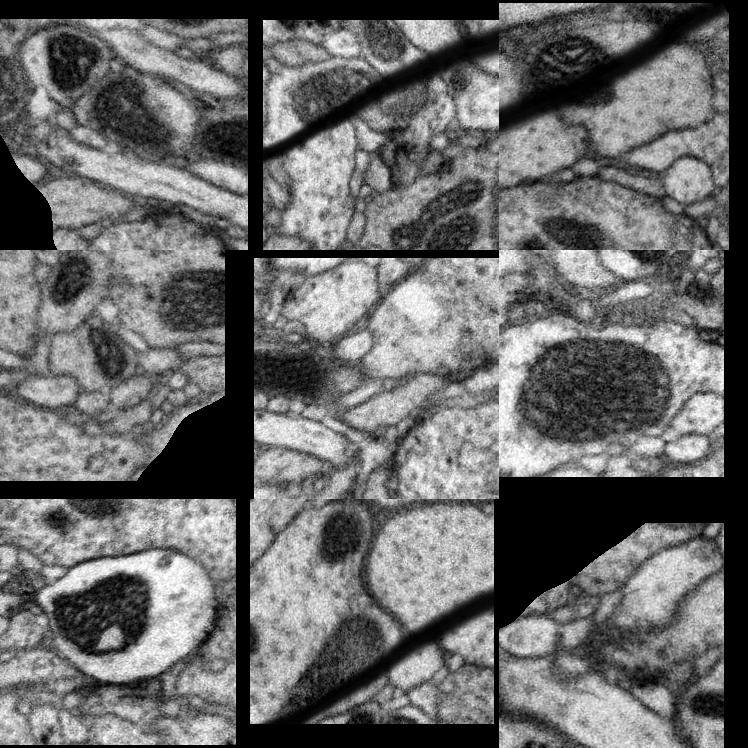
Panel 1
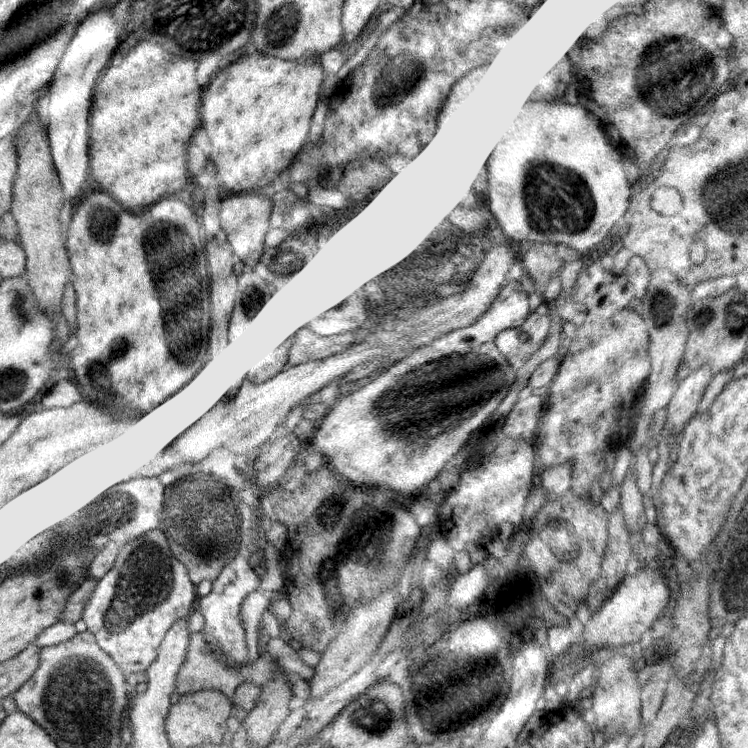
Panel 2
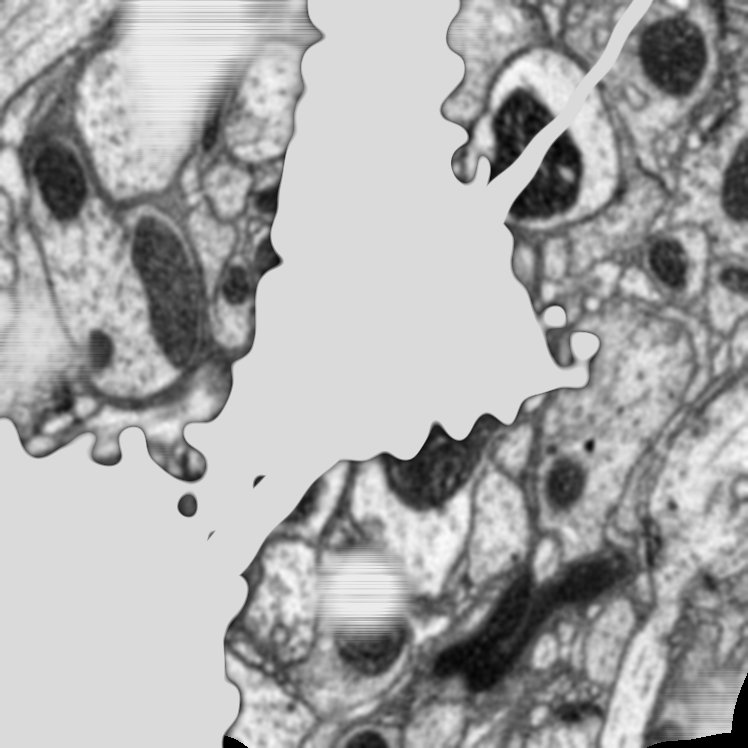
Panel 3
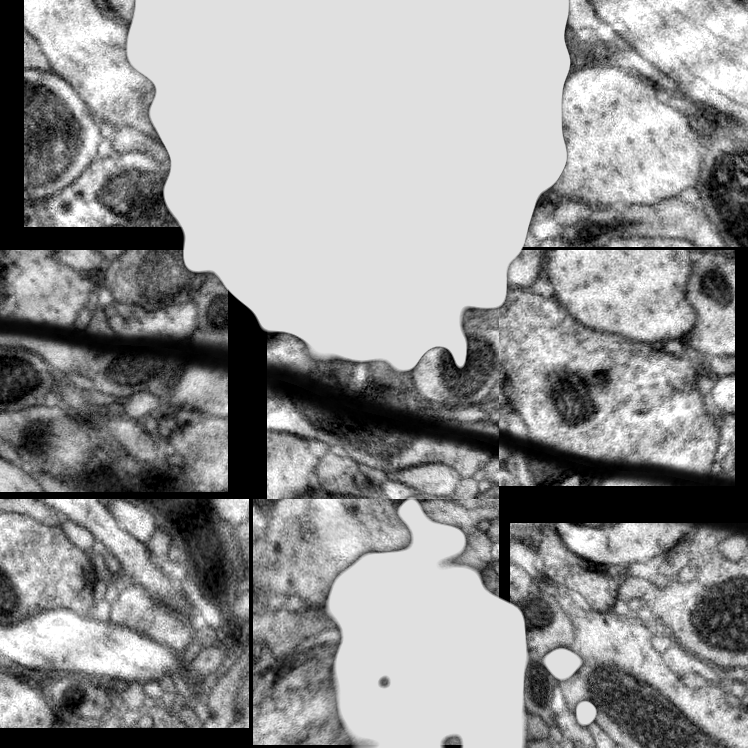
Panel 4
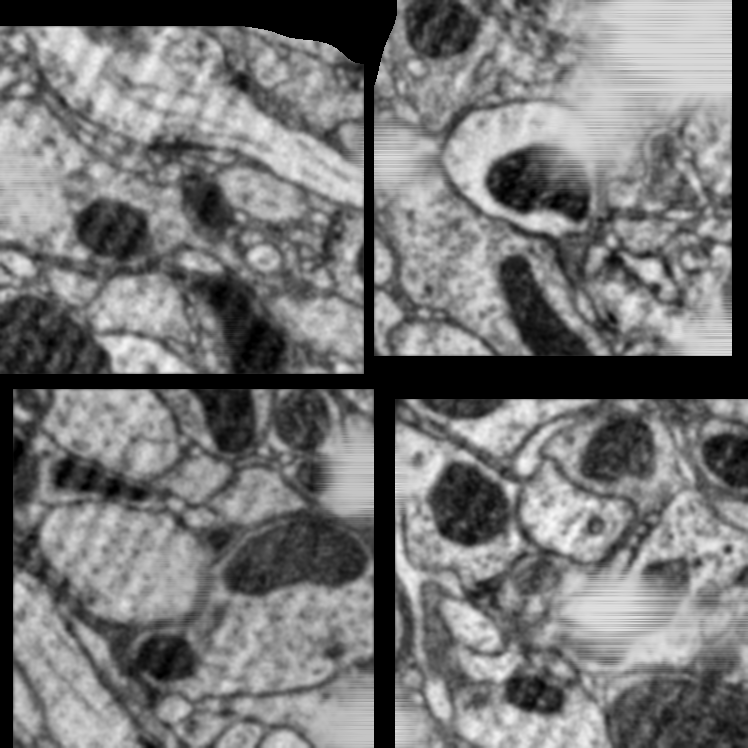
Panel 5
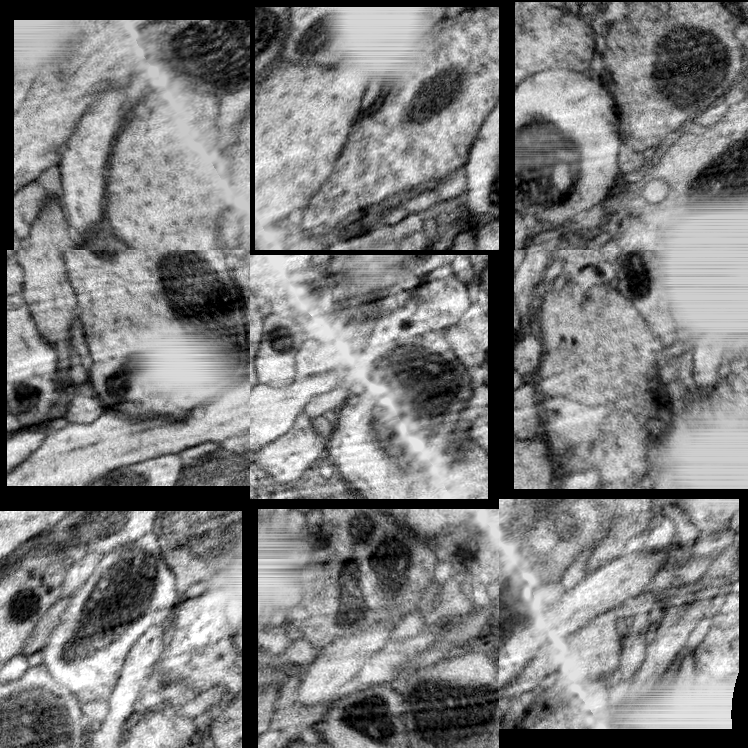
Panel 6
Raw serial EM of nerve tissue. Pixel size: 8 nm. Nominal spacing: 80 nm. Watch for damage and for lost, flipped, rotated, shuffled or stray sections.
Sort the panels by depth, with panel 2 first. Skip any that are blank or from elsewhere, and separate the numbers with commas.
2, 6, 1, 4, 3, 5

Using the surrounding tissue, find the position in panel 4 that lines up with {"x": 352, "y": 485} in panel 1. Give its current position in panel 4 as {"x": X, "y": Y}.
{"x": 201, "y": 680}

